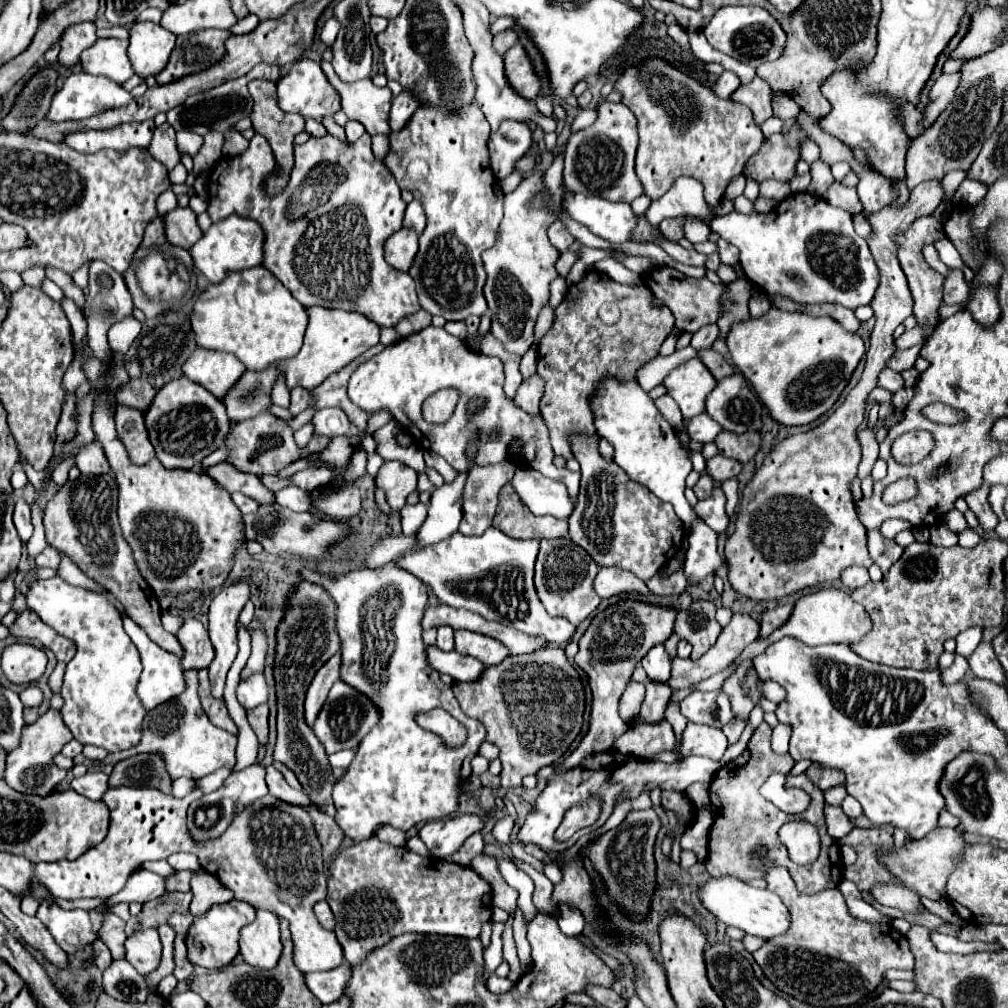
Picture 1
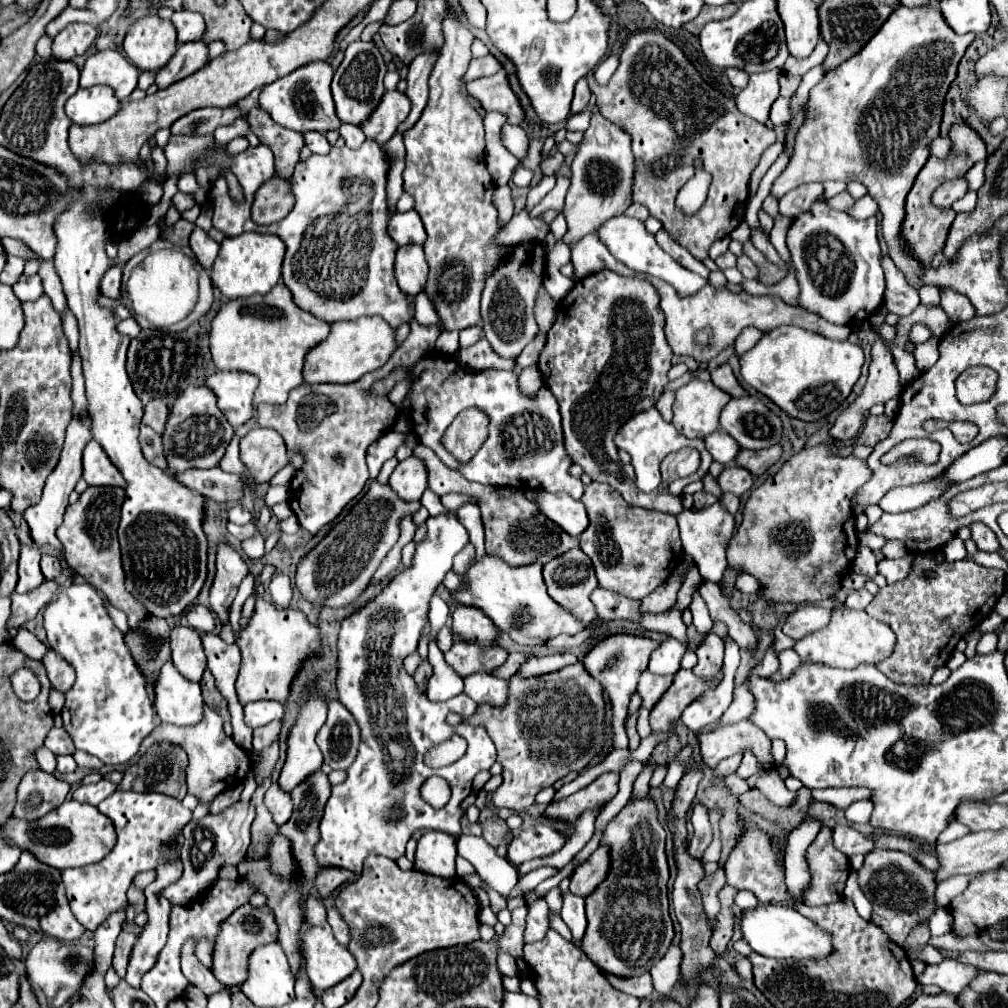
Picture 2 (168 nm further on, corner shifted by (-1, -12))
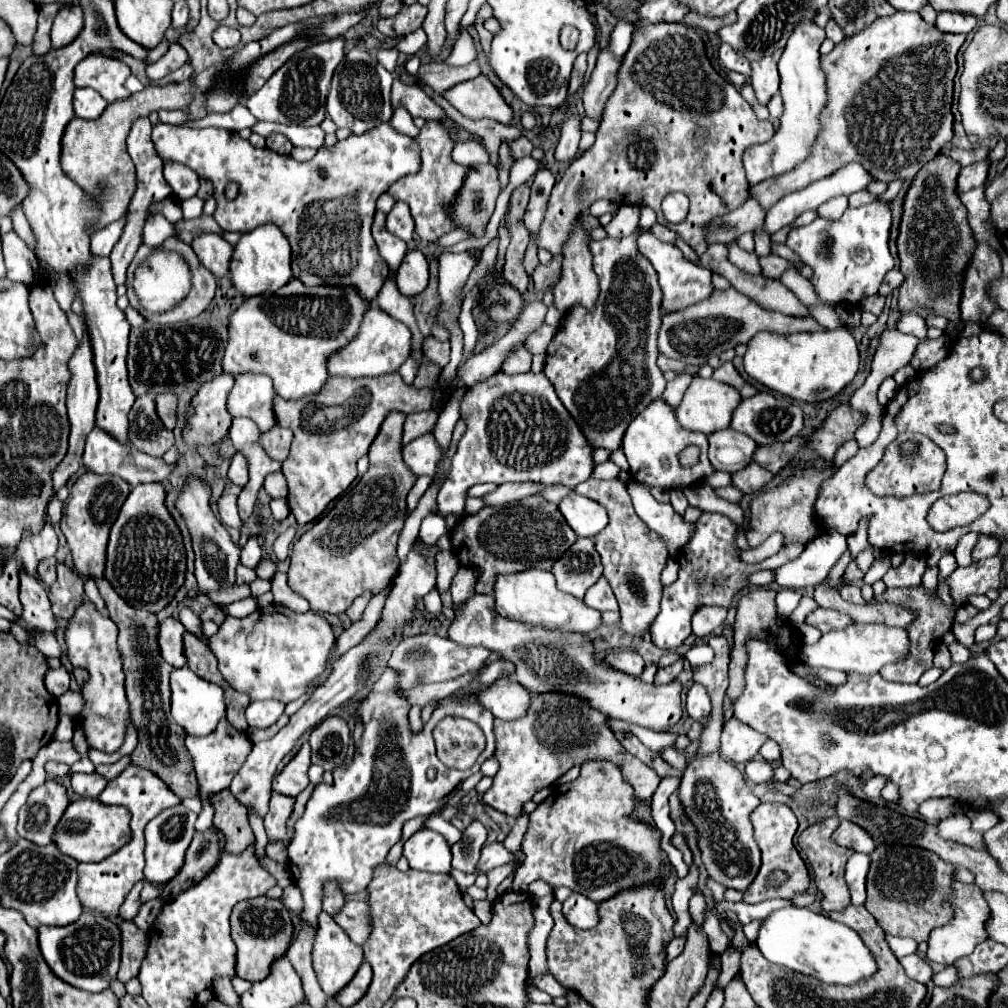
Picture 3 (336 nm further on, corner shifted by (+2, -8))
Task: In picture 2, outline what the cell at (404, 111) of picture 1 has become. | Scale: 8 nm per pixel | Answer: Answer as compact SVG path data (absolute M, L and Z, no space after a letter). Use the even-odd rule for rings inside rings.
M424 52L412 60L408 78L406 78L408 80L406 94L412 100L412 110L410 110L408 118L398 126L398 132L406 132L408 128L412 128L418 122L418 118L428 102L428 78L430 78L430 72L432 72L436 60L438 60L436 52Z

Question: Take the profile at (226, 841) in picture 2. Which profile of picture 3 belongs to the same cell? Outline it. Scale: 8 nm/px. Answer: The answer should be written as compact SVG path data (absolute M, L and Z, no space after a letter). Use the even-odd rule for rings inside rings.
M209 828L205 832L195 832L191 846L185 852L185 864L183 864L179 876L175 876L175 880L171 880L163 888L161 898L165 902L169 902L177 894L181 894L185 888L203 880L207 876L207 872L211 872L215 868L215 864L219 864L219 850L221 850L219 844L221 844L221 840L219 840L219 832L215 828Z

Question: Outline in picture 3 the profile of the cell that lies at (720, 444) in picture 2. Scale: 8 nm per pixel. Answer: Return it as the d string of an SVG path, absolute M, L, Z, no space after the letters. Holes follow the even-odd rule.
M731 428L709 434L709 460L715 470L733 474L745 468L753 460L755 448L757 444L747 434L739 434Z

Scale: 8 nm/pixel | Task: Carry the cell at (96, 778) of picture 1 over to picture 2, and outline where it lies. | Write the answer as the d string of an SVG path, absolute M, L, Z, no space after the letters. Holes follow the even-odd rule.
M102 778L100 782L96 784L80 784L76 790L74 790L74 800L78 802L86 802L86 804L92 804L92 806L98 806L104 798L108 798L112 792L116 790L116 786L112 782L108 782L106 778Z

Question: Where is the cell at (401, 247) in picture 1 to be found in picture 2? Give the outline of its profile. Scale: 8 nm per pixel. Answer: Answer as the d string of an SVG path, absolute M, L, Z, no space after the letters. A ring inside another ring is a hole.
M408 244L400 246L396 252L396 280L402 292L408 296L416 296L426 286L428 264L424 258L422 246Z

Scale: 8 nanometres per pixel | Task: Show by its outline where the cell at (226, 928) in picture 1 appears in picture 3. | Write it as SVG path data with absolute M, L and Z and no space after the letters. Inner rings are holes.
M259 896L259 898L239 902L231 912L231 938L237 946L235 976L247 982L259 982L267 978L271 958L283 956L287 952L291 934L293 934L293 922L289 910L283 906L281 900Z

